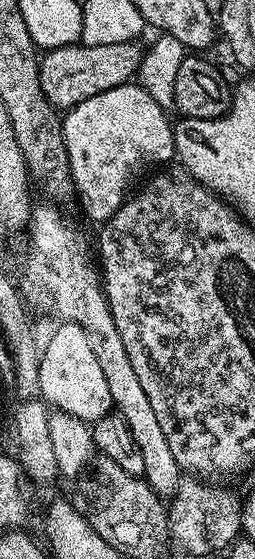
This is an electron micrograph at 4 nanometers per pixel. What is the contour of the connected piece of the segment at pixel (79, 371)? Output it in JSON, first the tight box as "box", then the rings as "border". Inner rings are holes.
{"box":[41,323,114,422],"border":[[[57,323],[48,345],[43,345],[41,354],[41,394],[57,413],[73,416],[87,422],[95,422],[113,411],[114,405],[110,398],[110,386],[106,386],[106,374],[102,374],[102,366],[98,358],[94,358],[94,350],[90,347],[90,338],[86,338],[86,330],[77,324]]]}

